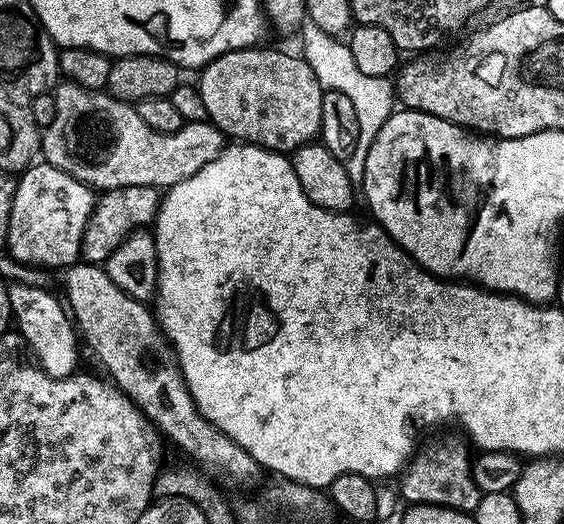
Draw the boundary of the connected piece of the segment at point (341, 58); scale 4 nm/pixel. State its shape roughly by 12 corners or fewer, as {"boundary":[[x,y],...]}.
{"boundary":[[304,19],[301,55],[323,90],[349,97],[358,140],[344,161],[362,199],[365,160],[395,110],[388,77],[358,69],[336,36]]}

